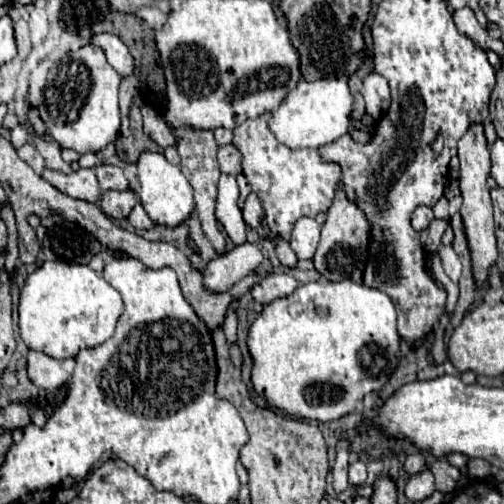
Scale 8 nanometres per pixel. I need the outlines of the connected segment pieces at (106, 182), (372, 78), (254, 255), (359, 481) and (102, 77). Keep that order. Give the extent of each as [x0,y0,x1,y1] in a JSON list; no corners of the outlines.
[[95,165,129,189],[363,73,389,121],[201,243,261,293],[349,459,367,487],[45,45,121,153]]

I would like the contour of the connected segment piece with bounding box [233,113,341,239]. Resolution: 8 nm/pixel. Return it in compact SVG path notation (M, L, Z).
M263 113L235 127L233 145L243 155L243 175L265 207L265 219L257 231L269 239L275 235L289 239L299 217L315 217L317 213L325 213L331 207L341 167L337 163L319 161L317 149L289 149L279 143L267 129L269 117L269 113Z

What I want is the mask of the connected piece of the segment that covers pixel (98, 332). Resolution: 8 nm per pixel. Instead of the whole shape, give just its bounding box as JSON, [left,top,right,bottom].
[19,261,123,359]

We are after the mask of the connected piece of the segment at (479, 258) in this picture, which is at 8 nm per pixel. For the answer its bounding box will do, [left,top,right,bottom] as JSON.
[459,123,497,281]

